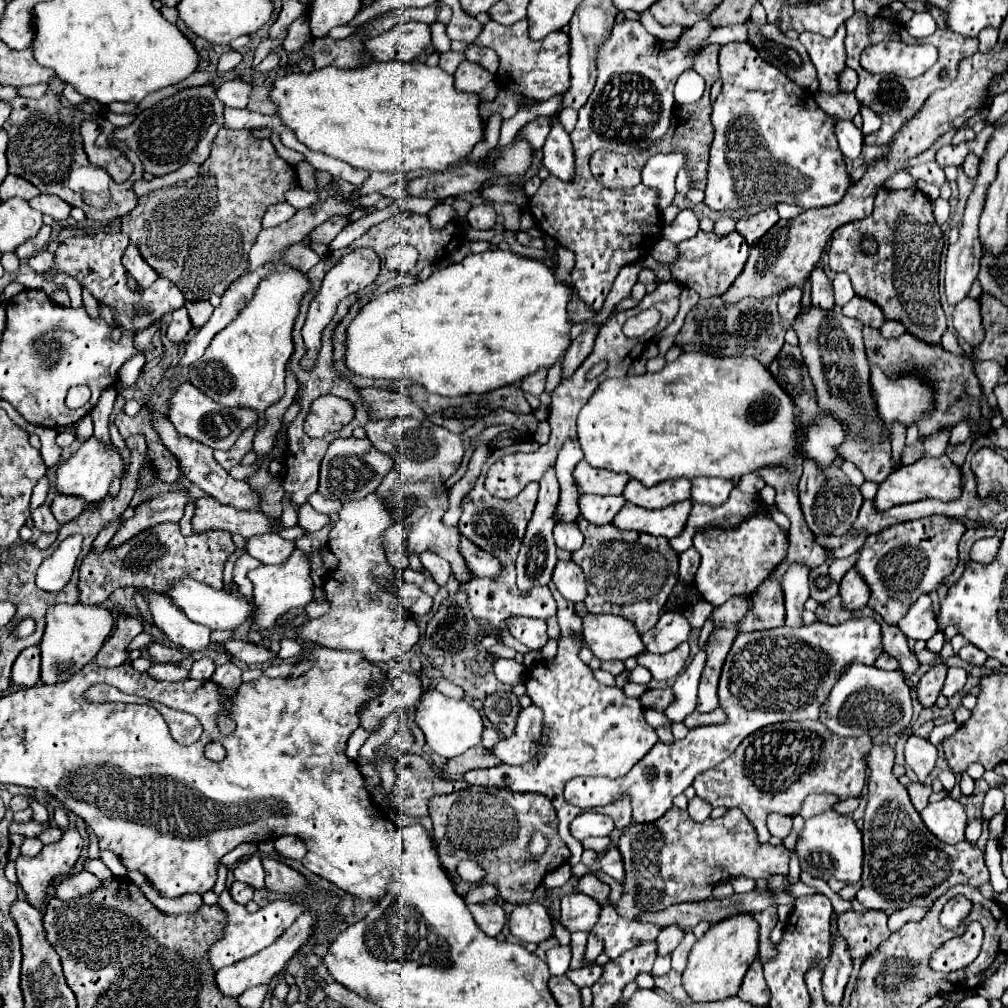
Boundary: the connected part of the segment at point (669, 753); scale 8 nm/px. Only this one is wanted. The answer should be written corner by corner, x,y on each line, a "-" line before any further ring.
853,618
853,620
847,620
845,624
837,624
837,626
815,622
811,626
799,626
799,628
781,626
775,630
739,634
727,654
727,660
725,660
725,666
721,672
721,682
719,682
719,706
729,716
729,720
725,724
693,728
693,730
689,730
689,734
683,740
675,740
673,744
657,742
655,748
651,748
651,752
643,760
639,760
627,776
621,776
617,780
585,778
585,776
573,778
565,786
565,800
569,804
585,810
585,808
613,804
615,800
621,800
625,794
629,794
635,822
659,820
673,806
673,798
693,784
697,774
701,774
709,768
715,768
719,762
723,762
727,756
731,756
731,752
735,752
735,748
751,732
755,732
767,724
777,724
777,722
787,722
787,720
817,720
823,700
827,700
831,688
835,686
835,680
839,680
839,676
845,672
845,668
851,666
853,662
875,664
875,660
879,658
881,652
883,652
883,634
881,634
879,622
875,622
873,618

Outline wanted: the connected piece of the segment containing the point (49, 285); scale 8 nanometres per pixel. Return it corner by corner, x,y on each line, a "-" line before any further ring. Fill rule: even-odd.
29,272
17,276
16,281
25,286
26,289
40,289
43,290
48,296
57,290
66,289
63,285
56,285
52,282
46,281
41,274
36,272

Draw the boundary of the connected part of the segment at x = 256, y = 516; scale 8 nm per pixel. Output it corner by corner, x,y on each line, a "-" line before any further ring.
203,496
197,500
197,510
193,516
195,532
205,530
227,530
231,534
241,534
251,538
265,532
281,532
283,524
260,511
235,510
231,506
219,504
213,496

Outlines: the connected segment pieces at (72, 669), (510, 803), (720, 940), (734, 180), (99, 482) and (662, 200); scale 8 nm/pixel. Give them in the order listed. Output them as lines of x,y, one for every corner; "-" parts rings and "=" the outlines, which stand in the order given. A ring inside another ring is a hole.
59,604
47,610
47,626
41,648
41,678
43,686
53,686
63,680
69,680
75,672
95,660
103,642
111,634
113,618
111,612
103,606
83,606
83,604
=
469,786
461,792
431,798
429,816
433,820
433,836
437,840
439,856
461,894
463,882
455,872
461,858
479,860
487,870
485,882
497,888
503,902
515,906
529,902
543,876
569,860
569,848
557,832
557,812
551,800
543,794
519,794
509,788
-
531,832
543,832
547,836
547,852
543,852
539,860
527,852
=
753,914
747,916
731,916
731,920
719,920
719,924
713,924
691,948
687,970
683,972
683,986
687,994
693,998
693,1002
713,1002
723,1000
729,996
735,996
739,992
739,986
743,982
743,976
751,962
759,954
759,922
755,922
=
729,42
721,46
719,66
723,90
711,114
715,138
711,142
709,178
703,202
713,210
737,210
753,204
769,206
775,202
797,204
801,208
823,208
839,202
851,182
833,132
833,120
817,106
815,96
799,88
775,66
767,64
749,42
=
91,436
83,446
71,454
63,464
57,468
57,490
61,494
75,494
83,496
87,502
99,502
107,496
111,482
115,478
121,478
125,468
125,460
121,458
121,452
113,444
105,444
99,438
=
681,152
655,154
647,160
643,168
643,184
659,190
659,210
673,202
677,172
685,166
685,156

